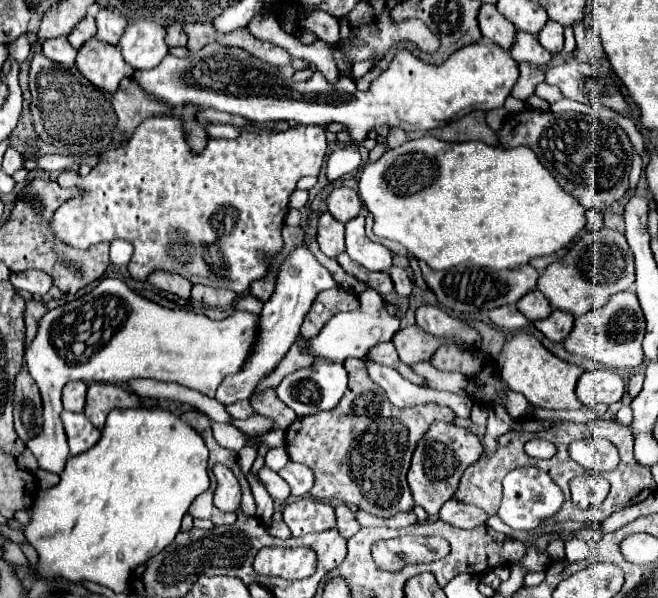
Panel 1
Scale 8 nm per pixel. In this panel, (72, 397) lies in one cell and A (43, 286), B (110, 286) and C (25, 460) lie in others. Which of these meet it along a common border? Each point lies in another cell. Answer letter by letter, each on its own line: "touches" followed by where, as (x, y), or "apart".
A: apart
B: touches (65, 385)
C: apart

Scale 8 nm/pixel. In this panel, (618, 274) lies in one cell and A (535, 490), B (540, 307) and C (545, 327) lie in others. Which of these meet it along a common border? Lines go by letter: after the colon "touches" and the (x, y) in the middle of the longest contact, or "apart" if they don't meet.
A: apart
B: touches (545, 297)
C: touches (565, 312)

